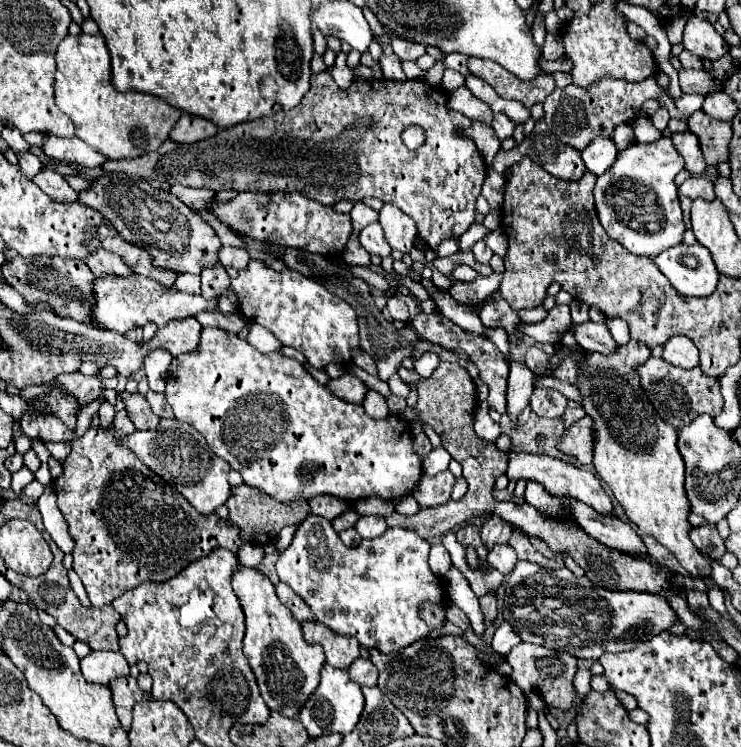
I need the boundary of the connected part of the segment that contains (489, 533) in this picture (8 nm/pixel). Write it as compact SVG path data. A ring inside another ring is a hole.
M490 516L480 528L480 538L482 538L482 544L486 546L486 550L492 550L494 544L506 544L508 538L512 536L512 528L514 526L504 522L502 518Z

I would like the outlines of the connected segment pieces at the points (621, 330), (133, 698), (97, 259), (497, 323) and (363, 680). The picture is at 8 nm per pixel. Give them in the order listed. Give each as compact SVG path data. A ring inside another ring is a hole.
M606 318L606 324L608 324L608 330L612 334L612 338L618 342L618 344L626 344L630 340L630 332L628 332L628 324L624 320L618 320L618 318Z
M124 676L110 680L110 690L114 698L114 706L120 723L126 730L130 730L132 724L132 706L146 698L146 692L142 692L136 686L136 678Z
M94 250L92 254L88 254L86 264L88 264L88 268L92 270L92 274L96 278L102 276L102 274L116 274L116 276L130 276L130 274L134 274L122 262L120 256L112 254L112 252L106 252L106 250Z
M498 288L490 294L490 298L482 302L478 316L486 328L504 328L508 334L508 342L518 344L522 340L522 332L520 332L522 320L518 318L518 312L514 312L508 306L508 302L500 296Z
M364 658L354 660L354 664L348 668L348 674L350 674L350 680L358 682L360 686L376 686L378 672L370 660L364 660Z

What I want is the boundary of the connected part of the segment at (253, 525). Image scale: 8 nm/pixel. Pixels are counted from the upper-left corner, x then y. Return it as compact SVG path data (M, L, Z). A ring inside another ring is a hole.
M246 484L232 486L232 496L230 496L230 500L226 500L224 506L228 508L228 522L232 522L240 530L240 538L246 540L248 544L258 544L258 546L268 546L272 542L272 536L276 542L278 532L284 526L300 524L310 512L310 506L306 500L278 502L278 500L266 496L264 492L258 492Z

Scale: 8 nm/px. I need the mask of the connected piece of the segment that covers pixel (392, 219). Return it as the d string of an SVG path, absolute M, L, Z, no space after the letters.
M384 204L378 216L378 224L384 230L384 238L386 242L394 248L394 250L402 250L402 252L410 252L412 250L412 238L416 236L416 228L414 228L414 220L410 220L410 216L402 214L398 208Z

